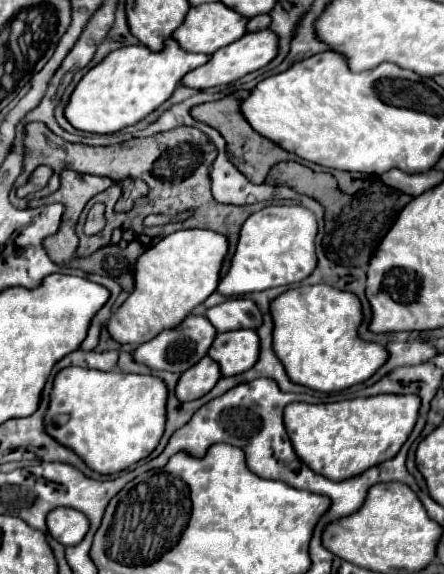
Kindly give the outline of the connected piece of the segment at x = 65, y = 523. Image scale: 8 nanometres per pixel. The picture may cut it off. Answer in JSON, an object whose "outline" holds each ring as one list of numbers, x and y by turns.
{"outline":[[59,506,47,514,47,528,57,542,63,542,63,546,75,546,87,534,89,520,73,508]]}

